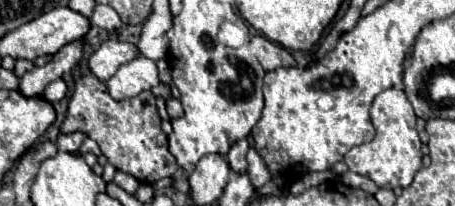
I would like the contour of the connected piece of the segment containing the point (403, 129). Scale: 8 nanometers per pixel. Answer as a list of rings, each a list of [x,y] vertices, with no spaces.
[[[401,88],[383,90],[371,104],[371,122],[375,126],[375,138],[367,144],[351,148],[345,156],[345,164],[349,166],[351,172],[371,178],[379,188],[387,188],[387,190],[407,188],[411,184],[411,180],[415,178],[415,172],[421,168],[421,156],[423,154],[421,154],[421,140],[419,140],[417,130],[415,130],[415,112],[413,112],[405,92]]]

